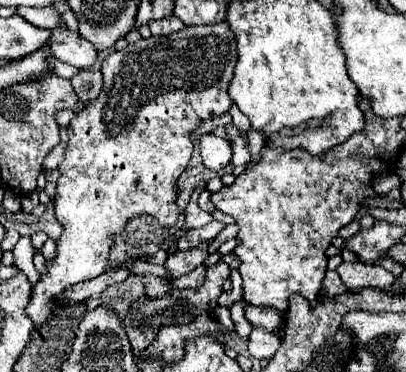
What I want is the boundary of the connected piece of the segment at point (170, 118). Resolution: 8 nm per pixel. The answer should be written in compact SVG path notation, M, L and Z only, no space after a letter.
M227 22L215 26L187 26L169 36L151 36L149 40L129 44L125 50L113 52L105 58L101 64L105 80L101 96L89 102L69 126L69 146L65 160L59 166L61 178L53 200L57 220L65 230L57 242L57 258L45 262L47 270L33 288L33 296L27 306L27 316L33 320L35 328L43 326L53 316L57 310L53 298L67 286L93 280L109 270L109 248L113 246L111 238L113 234L125 230L127 220L139 214L151 214L163 226L173 226L177 222L179 208L175 206L175 186L193 154L191 132L211 116L215 118L229 112L233 100L229 98L227 88L233 78L235 62L237 38Z

